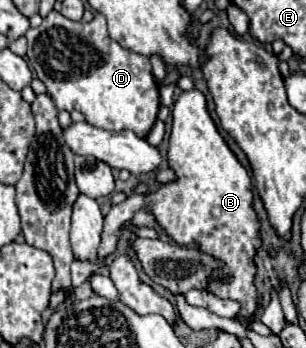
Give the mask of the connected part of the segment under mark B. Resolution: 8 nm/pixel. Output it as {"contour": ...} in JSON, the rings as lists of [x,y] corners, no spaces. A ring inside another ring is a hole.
{"contour":[[[193,89],[181,93],[173,107],[173,129],[169,137],[167,161],[175,171],[175,181],[163,183],[149,195],[129,195],[123,203],[111,207],[109,215],[105,217],[99,255],[107,257],[115,249],[121,235],[119,229],[133,217],[133,213],[141,209],[149,211],[175,243],[197,243],[201,253],[207,253],[223,263],[221,269],[211,273],[207,291],[219,299],[237,301],[241,311],[235,319],[247,327],[257,309],[257,289],[253,283],[257,265],[253,259],[261,247],[261,223],[253,209],[251,177],[219,135],[213,119],[207,113],[205,95],[201,91]],[[225,277],[231,277],[231,281],[223,283]]]}

